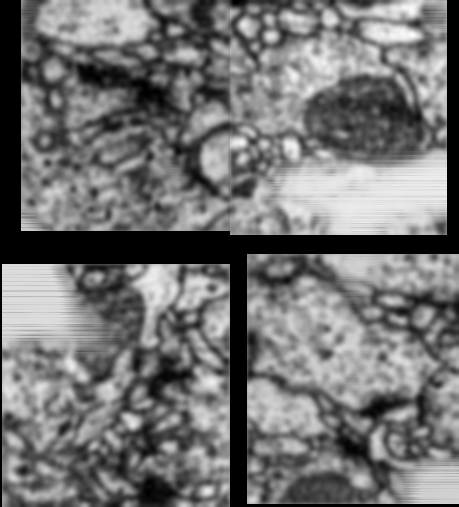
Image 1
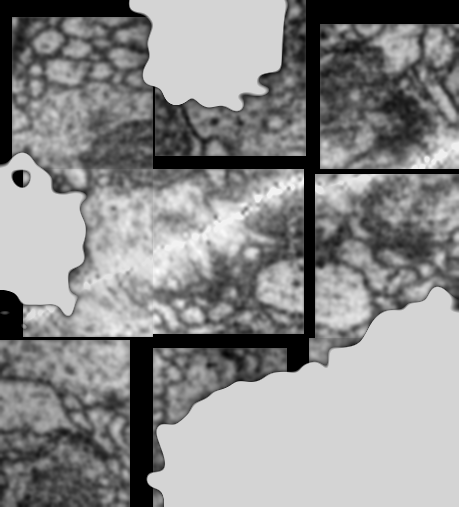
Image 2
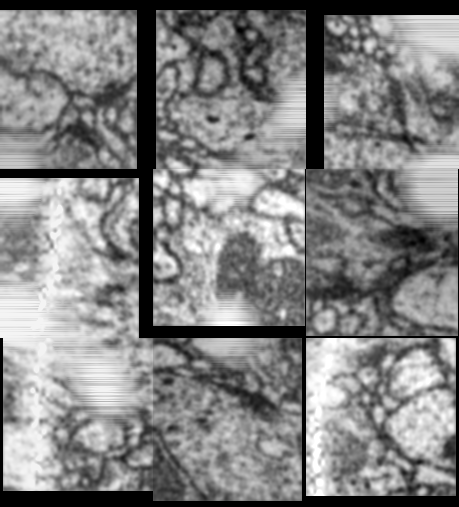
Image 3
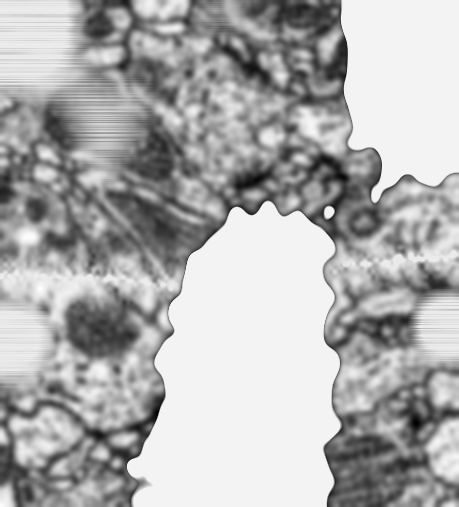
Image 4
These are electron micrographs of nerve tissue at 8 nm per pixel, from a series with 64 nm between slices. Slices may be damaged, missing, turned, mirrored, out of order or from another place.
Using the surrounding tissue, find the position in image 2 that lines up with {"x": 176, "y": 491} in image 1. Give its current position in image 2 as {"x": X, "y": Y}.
{"x": 433, "y": 235}

